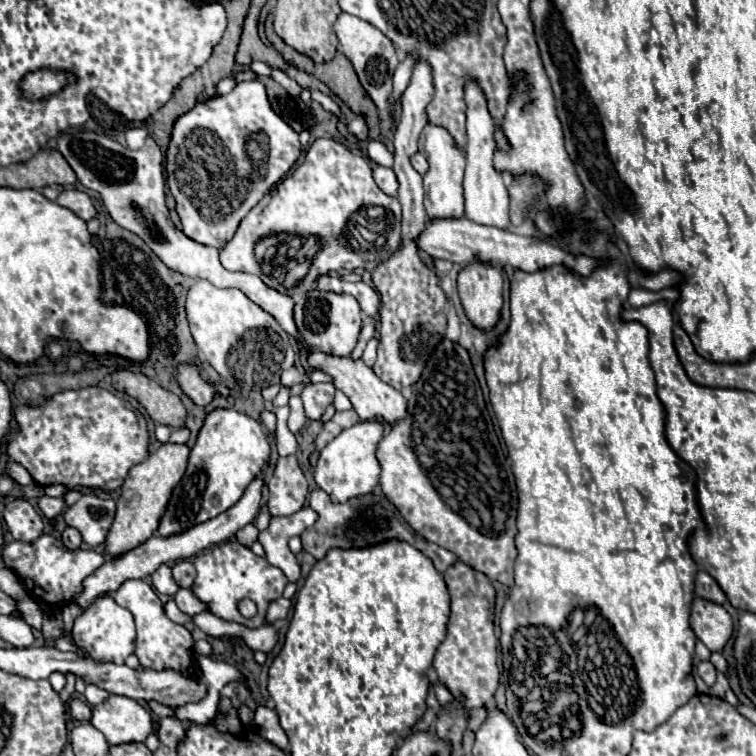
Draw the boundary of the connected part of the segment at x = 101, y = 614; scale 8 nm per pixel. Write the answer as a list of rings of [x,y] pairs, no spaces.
[[[111,595],[97,599],[83,615],[75,619],[73,625],[73,641],[77,647],[85,649],[89,657],[97,661],[115,661],[125,663],[125,659],[135,651],[135,623],[127,609],[115,603]]]

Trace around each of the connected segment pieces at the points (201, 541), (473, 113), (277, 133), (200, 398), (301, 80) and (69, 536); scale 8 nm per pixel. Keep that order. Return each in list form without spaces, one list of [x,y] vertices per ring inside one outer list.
[[[255,479],[245,489],[245,493],[239,499],[239,503],[235,503],[231,509],[223,511],[221,515],[217,515],[217,517],[213,517],[209,521],[203,521],[199,525],[193,525],[191,529],[187,529],[183,533],[169,535],[169,537],[161,537],[161,535],[155,533],[143,545],[139,545],[139,547],[123,553],[121,557],[117,557],[117,559],[107,557],[105,563],[99,567],[99,573],[93,573],[91,577],[87,577],[87,581],[83,581],[83,593],[79,597],[75,597],[75,603],[81,605],[81,607],[89,607],[101,593],[115,593],[129,579],[145,579],[147,575],[155,573],[159,569],[159,565],[163,565],[167,561],[189,559],[195,553],[203,551],[203,549],[207,549],[211,545],[217,545],[217,543],[223,543],[223,541],[231,539],[241,527],[245,527],[245,525],[249,525],[249,523],[255,521],[255,517],[259,513],[259,507],[261,507],[261,487],[263,487],[263,481]]]
[[[467,81],[465,85],[465,103],[467,103],[467,169],[465,169],[465,215],[471,221],[479,221],[481,225],[495,225],[499,229],[509,227],[509,195],[503,185],[503,177],[493,167],[493,151],[497,147],[493,131],[495,121],[487,109],[487,99],[477,81]]]
[[[243,81],[243,83],[237,83],[237,87],[229,93],[229,95],[219,95],[219,97],[213,97],[211,101],[203,101],[199,105],[195,105],[189,113],[185,113],[183,117],[179,117],[179,121],[175,121],[173,125],[173,137],[171,137],[171,145],[167,149],[167,157],[165,157],[165,169],[167,169],[167,183],[169,183],[169,189],[177,201],[177,213],[181,217],[181,223],[183,223],[183,233],[187,237],[191,237],[193,241],[199,241],[203,245],[211,245],[215,249],[221,249],[235,233],[235,229],[239,227],[241,219],[263,199],[265,193],[269,193],[269,189],[291,169],[291,165],[299,159],[301,155],[301,145],[299,145],[299,137],[297,133],[279,117],[275,115],[275,111],[271,109],[269,101],[267,101],[267,93],[263,89],[263,83],[259,81]]]
[[[183,365],[183,369],[179,369],[179,385],[181,389],[197,403],[197,405],[207,405],[211,403],[213,395],[219,391],[221,395],[229,395],[231,391],[225,385],[209,385],[207,381],[201,379],[197,365]]]
[[[297,73],[297,83],[299,83],[301,87],[307,87],[307,89],[319,89],[319,91],[323,91],[323,93],[327,93],[327,95],[331,95],[331,97],[333,97],[333,93],[329,91],[329,87],[327,87],[325,83],[321,83],[319,79],[315,79],[313,75]]]
[[[65,527],[65,531],[61,533],[61,539],[63,539],[67,549],[79,549],[81,543],[83,543],[81,533],[77,529],[73,529],[73,527]]]

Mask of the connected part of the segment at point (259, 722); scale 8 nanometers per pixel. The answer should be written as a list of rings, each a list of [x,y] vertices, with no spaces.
[[[257,705],[253,725],[259,729],[259,735],[261,735],[265,741],[277,745],[277,747],[283,749],[283,751],[289,747],[289,739],[287,739],[287,735],[283,733],[283,727],[279,725],[279,717],[277,717],[277,713],[275,713],[271,707],[267,707],[267,705]]]

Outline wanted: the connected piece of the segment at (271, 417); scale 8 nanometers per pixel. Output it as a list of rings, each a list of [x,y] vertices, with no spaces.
[[[263,409],[263,411],[261,411],[261,425],[275,437],[275,425],[277,425],[275,413],[271,413],[269,409]]]

